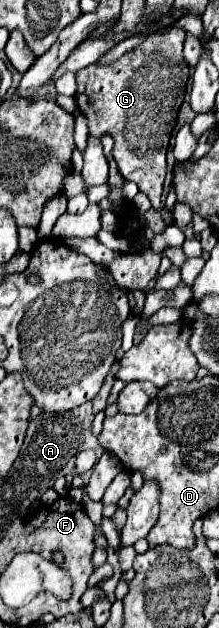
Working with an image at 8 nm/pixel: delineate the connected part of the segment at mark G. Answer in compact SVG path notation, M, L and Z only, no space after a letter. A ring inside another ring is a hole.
M168 29L164 35L152 33L140 47L128 51L116 63L106 67L90 65L76 73L76 103L88 119L90 135L110 133L114 137L112 157L120 175L134 181L158 211L162 209L160 195L166 177L168 139L190 75L188 63L182 57L184 35L184 29Z

